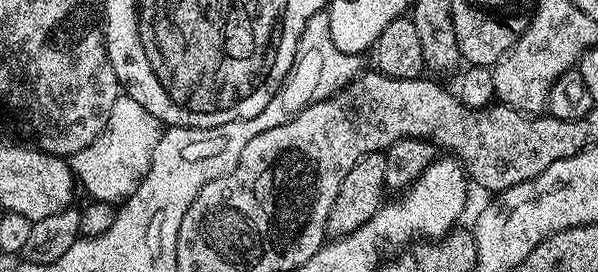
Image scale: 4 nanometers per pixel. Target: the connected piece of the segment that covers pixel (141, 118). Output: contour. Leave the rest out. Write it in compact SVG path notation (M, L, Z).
M122 96L114 100L114 108L110 108L110 120L106 120L106 128L86 148L71 155L72 173L81 191L85 190L93 202L123 203L142 184L146 172L150 168L150 160L154 160L154 148L158 148L158 140L162 133L162 124L138 100Z

